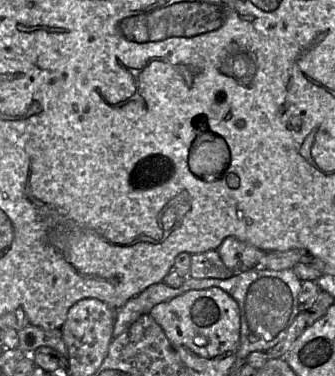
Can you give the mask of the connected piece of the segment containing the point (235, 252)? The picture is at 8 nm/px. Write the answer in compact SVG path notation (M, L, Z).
M231 236L227 237L217 250L224 264L232 270L258 268L260 260L266 253L254 245Z

